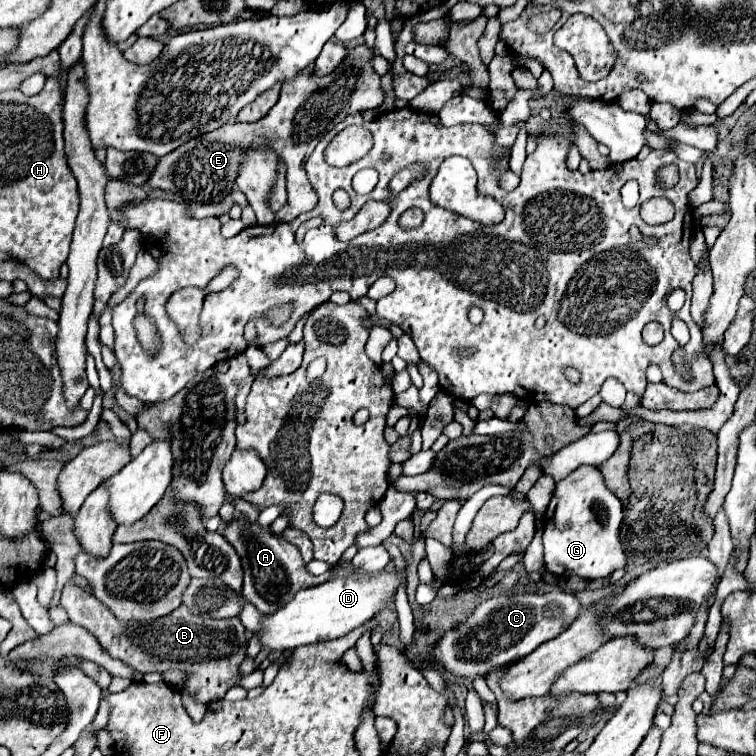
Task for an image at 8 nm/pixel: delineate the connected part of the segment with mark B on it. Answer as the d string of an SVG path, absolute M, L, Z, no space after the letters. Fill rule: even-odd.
M67 583L63 587L61 605L65 607L71 623L77 623L85 629L89 629L103 649L113 655L115 659L121 659L123 663L131 665L139 673L151 673L151 671L167 671L167 669L183 669L189 673L189 679L185 681L183 689L189 691L195 699L203 703L217 701L225 697L227 689L233 685L241 685L245 689L253 689L261 685L263 673L255 671L251 675L241 677L239 665L233 661L245 659L247 649L247 633L241 625L239 617L233 619L203 619L201 615L193 615L187 611L187 607L177 607L171 615L161 617L153 623L141 625L141 623L121 623L115 619L115 615L93 595L85 593L81 587Z

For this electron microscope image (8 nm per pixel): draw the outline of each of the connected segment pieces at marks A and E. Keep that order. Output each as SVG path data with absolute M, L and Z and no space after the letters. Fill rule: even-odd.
M233 517L229 523L221 521L221 527L223 527L221 535L231 543L231 547L235 547L235 551L243 563L245 581L243 581L241 593L261 613L269 615L271 611L277 611L281 607L281 603L289 603L295 597L295 593L303 587L325 583L327 573L319 575L319 577L311 575L305 569L305 563L299 555L299 549L295 549L287 539L283 539L283 535L271 533L269 525L259 525L257 521L251 523L247 519Z
M357 45L347 51L343 63L339 63L339 67L335 67L331 75L323 77L315 77L313 63L309 63L303 71L299 71L299 75L295 75L295 79L283 83L277 105L263 119L255 123L225 123L217 131L187 141L177 151L171 151L169 155L159 159L159 165L147 185L153 189L179 193L179 197L187 203L219 203L231 193L235 185L235 175L239 173L243 151L247 151L251 145L259 147L259 143L265 141L287 165L289 197L287 205L275 215L275 221L287 223L291 219L297 219L297 215L311 211L315 207L317 195L305 175L303 163L307 155L311 155L319 139L323 139L323 135L331 131L335 123L341 123L351 113L377 109L385 101L381 77L373 71L371 65L373 55L375 51L369 45Z

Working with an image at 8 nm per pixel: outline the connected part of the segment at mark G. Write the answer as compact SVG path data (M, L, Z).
M583 465L557 483L553 499L549 503L543 545L545 545L545 569L557 577L577 575L583 579L601 579L615 569L625 567L625 553L619 541L619 525L623 519L621 501L605 487L601 473Z

